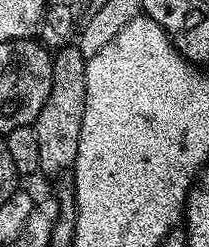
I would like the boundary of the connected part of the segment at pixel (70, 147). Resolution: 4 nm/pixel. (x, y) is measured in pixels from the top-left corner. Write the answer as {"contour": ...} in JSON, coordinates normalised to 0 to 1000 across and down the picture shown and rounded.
{"contour":[[[335,186],[254,223],[249,360],[158,506],[182,567],[187,692],[206,709],[258,713],[349,676],[364,615],[378,611],[383,518],[397,514],[407,275],[411,239],[368,190]]]}

